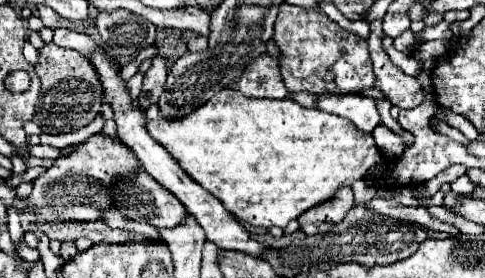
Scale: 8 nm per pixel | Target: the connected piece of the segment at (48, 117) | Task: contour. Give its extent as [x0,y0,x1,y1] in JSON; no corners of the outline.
[32,42,102,134]

